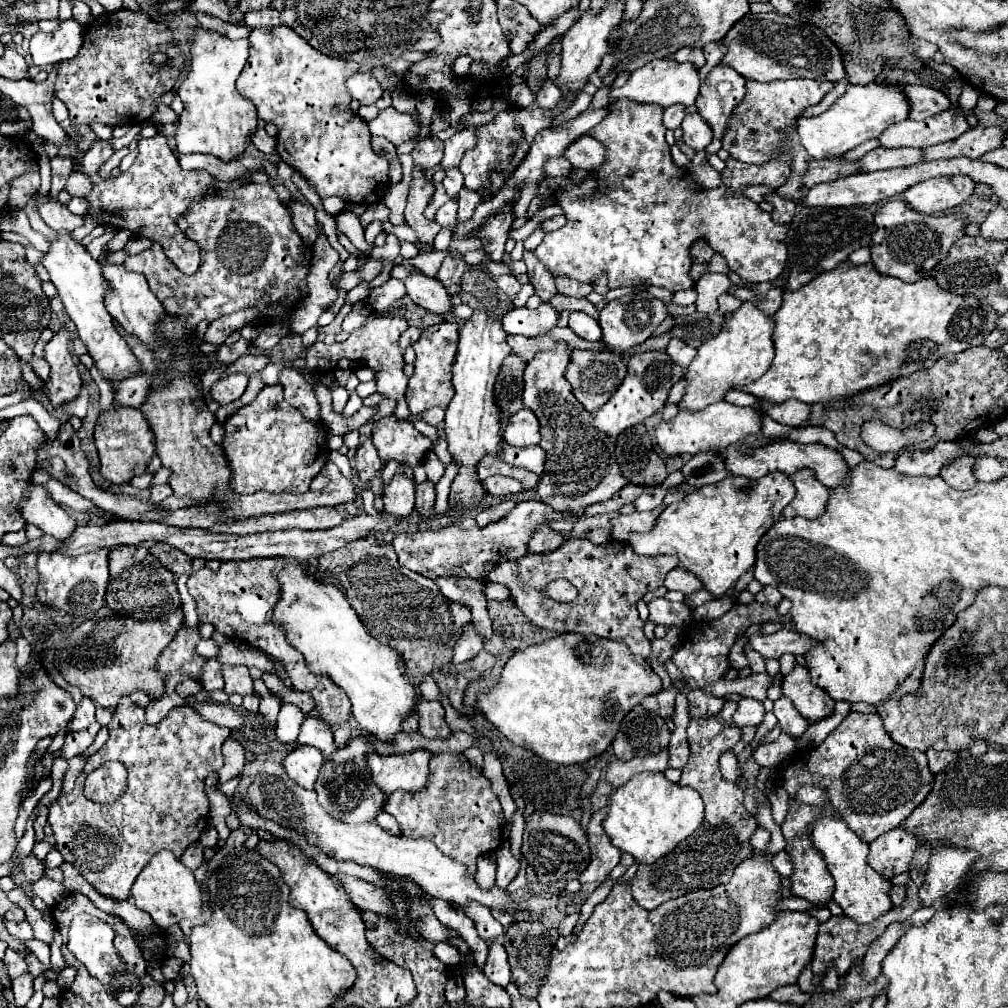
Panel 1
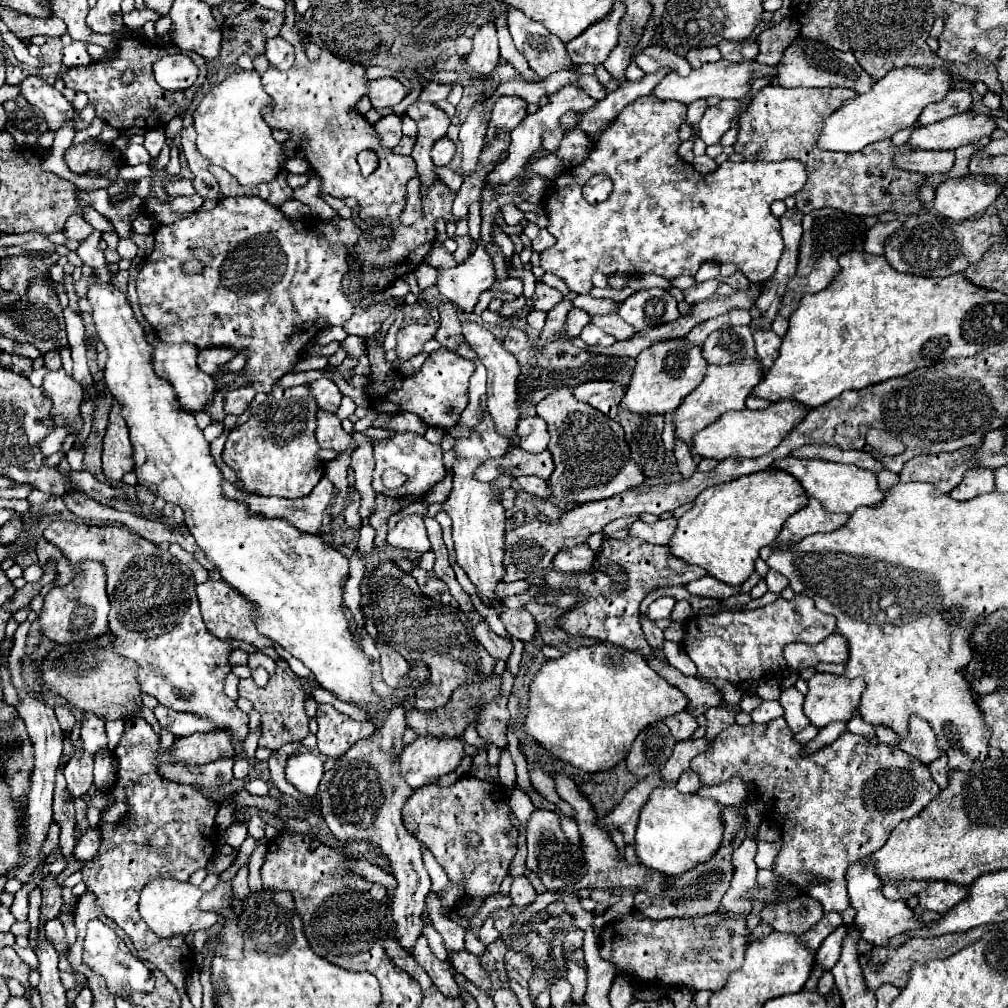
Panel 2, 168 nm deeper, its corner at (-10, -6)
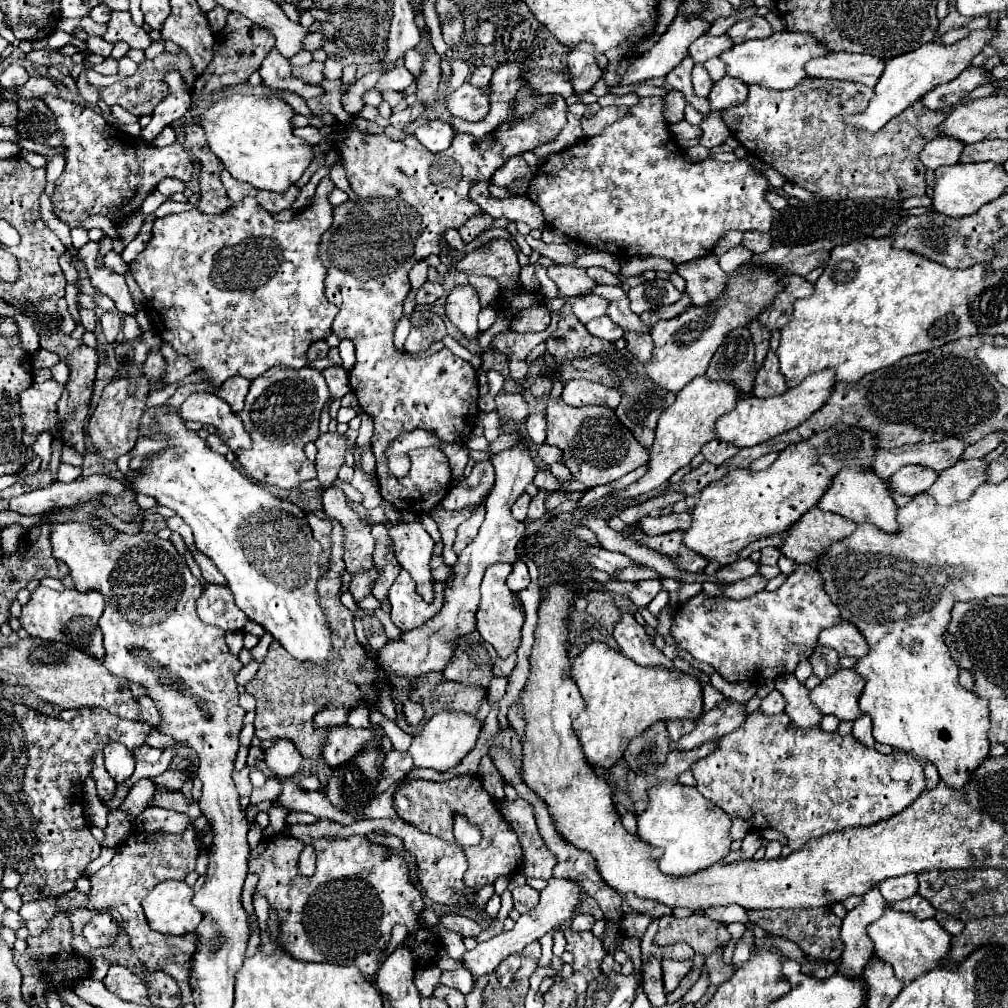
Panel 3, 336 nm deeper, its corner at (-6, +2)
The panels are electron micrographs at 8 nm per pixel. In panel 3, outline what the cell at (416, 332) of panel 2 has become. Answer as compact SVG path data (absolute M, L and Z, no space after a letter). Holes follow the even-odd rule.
M416 309L412 313L410 323L412 327L404 351L426 351L432 343L442 341L446 337L446 325L434 311Z

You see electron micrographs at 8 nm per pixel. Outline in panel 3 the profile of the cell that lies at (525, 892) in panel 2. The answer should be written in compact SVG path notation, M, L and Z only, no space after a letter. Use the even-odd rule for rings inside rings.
M520 885L512 891L514 897L514 909L522 915L522 913L530 913L536 905L538 905L538 891L528 887L528 885Z

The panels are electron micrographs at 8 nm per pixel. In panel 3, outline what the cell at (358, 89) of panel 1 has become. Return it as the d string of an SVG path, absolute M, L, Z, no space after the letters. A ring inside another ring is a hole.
M394 67L380 77L380 81L376 83L376 89L378 91L386 91L386 89L404 91L412 85L412 81L414 81L414 75L406 67Z

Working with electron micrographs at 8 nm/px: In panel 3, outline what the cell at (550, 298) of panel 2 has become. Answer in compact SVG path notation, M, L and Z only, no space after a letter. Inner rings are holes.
M554 265L548 269L550 279L558 285L560 299L568 299L574 295L584 293L586 289L594 287L596 283L586 275L586 267L564 267L564 265Z

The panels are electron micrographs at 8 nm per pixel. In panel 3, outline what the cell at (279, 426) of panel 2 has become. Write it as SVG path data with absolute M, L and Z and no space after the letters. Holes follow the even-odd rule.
M310 367L270 369L252 381L244 409L236 413L252 439L248 453L236 453L246 473L260 483L270 483L280 489L292 489L314 479L316 469L314 463L306 459L304 445L318 439L318 421L328 397L330 391L322 373Z

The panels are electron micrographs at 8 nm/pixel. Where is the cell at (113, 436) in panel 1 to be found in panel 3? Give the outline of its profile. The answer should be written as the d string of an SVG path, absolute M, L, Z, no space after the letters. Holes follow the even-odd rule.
M124 377L106 385L106 389L104 389L94 413L90 415L90 421L88 421L90 439L102 459L116 461L120 455L126 455L128 451L132 451L132 447L140 435L139 421L142 411L145 409L149 391L150 381L146 377L140 377L136 381L136 391L130 391L130 381Z

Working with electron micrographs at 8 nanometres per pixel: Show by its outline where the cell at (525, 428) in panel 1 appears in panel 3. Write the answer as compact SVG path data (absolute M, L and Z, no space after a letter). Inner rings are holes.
M530 415L526 419L526 433L536 445L544 443L546 441L546 419L542 415Z

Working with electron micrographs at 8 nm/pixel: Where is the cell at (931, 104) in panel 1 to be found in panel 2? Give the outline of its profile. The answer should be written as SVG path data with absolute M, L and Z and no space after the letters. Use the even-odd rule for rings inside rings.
M954 89L950 91L942 101L936 101L936 103L930 103L922 113L920 113L920 123L922 125L932 125L932 123L938 123L942 119L948 119L952 115L958 115L958 113L964 113L970 109L970 103L972 103L972 97L968 91L964 89Z

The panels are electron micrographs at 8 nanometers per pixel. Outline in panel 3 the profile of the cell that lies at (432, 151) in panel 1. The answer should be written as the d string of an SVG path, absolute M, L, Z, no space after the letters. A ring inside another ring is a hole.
M428 121L424 125L420 125L416 129L416 139L432 153L438 153L438 151L444 151L450 147L450 141L454 137L454 129L450 123L444 123L444 121Z

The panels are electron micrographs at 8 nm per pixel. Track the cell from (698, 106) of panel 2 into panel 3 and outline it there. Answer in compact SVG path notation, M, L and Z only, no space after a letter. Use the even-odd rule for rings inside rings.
M696 65L696 67L692 69L692 83L694 83L696 95L700 95L700 97L708 97L710 89L712 89L712 85L714 85L712 77L708 75L708 71L706 71L702 65Z

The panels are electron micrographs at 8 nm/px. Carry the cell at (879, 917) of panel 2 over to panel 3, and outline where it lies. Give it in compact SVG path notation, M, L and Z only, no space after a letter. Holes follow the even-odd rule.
M888 907L878 921L868 925L868 935L874 941L876 953L894 967L894 973L902 983L910 983L916 977L920 977L924 971L932 971L936 967L946 967L946 969L958 967L944 961L950 953L952 935L946 933L936 923L936 919L920 921L910 913L898 913L892 907Z

